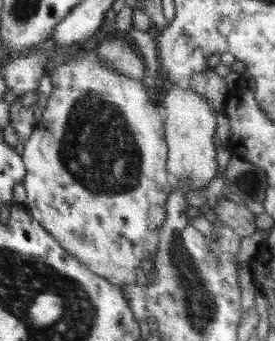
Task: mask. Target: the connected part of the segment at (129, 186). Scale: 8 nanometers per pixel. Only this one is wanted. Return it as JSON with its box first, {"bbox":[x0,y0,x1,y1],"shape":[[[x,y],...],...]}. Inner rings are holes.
{"bbox":[21,50,172,286],"shape":[[[95,50],[84,51],[77,54],[75,60],[65,61],[57,65],[55,69],[48,72],[51,77],[53,91],[47,101],[47,105],[38,113],[39,121],[35,124],[35,129],[25,143],[25,149],[21,155],[26,167],[26,174],[23,178],[23,187],[26,189],[27,201],[25,206],[30,214],[53,235],[59,245],[83,262],[95,274],[107,278],[111,284],[121,286],[123,284],[135,284],[135,267],[139,266],[144,259],[153,259],[155,252],[159,248],[159,234],[161,226],[165,222],[165,208],[168,197],[172,192],[171,179],[165,169],[167,163],[168,147],[164,138],[164,121],[166,114],[159,111],[153,103],[153,99],[147,93],[147,87],[135,78],[123,76],[115,72],[107,62],[101,60]]]}

